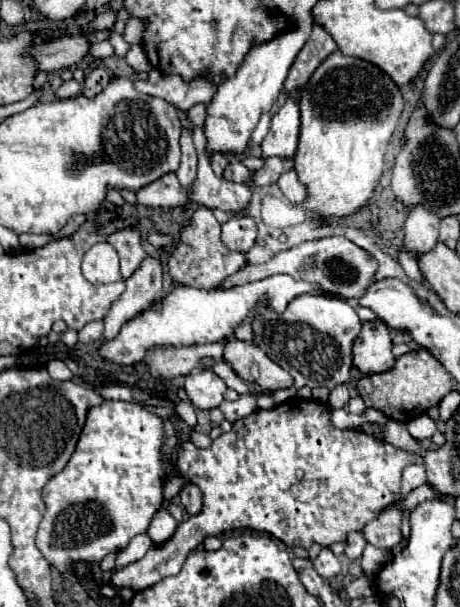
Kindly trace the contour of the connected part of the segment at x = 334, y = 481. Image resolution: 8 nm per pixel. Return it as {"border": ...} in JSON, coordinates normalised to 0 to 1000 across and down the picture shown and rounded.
{"border":[[[637,654],[637,657],[628,657],[628,661],[620,661],[620,664],[602,667],[602,671],[593,671],[593,674],[585,674],[585,677],[559,674],[559,677],[546,680],[541,687],[533,687],[533,690],[524,690],[524,694],[511,694],[511,697],[507,697],[507,707],[502,707],[498,713],[485,713],[480,720],[472,720],[472,723],[459,730],[459,736],[450,736],[450,740],[433,740],[433,736],[424,736],[415,727],[402,727],[402,730],[389,733],[389,740],[385,740],[385,759],[380,759],[380,766],[376,766],[376,783],[367,779],[354,815],[359,815],[363,822],[372,822],[376,815],[385,815],[385,802],[393,806],[402,796],[420,796],[420,799],[428,799],[428,802],[437,806],[437,812],[441,812],[441,825],[446,825],[446,829],[441,829],[441,839],[437,839],[437,845],[411,852],[402,862],[389,862],[389,871],[380,871],[380,878],[372,881],[372,891],[359,891],[354,898],[333,898],[333,901],[315,911],[311,921],[293,924],[293,928],[285,928],[285,931],[276,931],[276,934],[267,934],[263,941],[250,941],[246,951],[241,951],[241,960],[246,960],[250,967],[280,967],[280,970],[289,970],[289,974],[311,974],[311,970],[337,964],[337,960],[341,960],[346,954],[354,954],[354,951],[385,947],[389,937],[393,937],[393,931],[398,931],[398,924],[407,921],[407,914],[411,914],[420,904],[428,904],[428,901],[446,891],[446,885],[459,885],[459,881],[463,881],[463,885],[476,885],[476,881],[485,881],[485,878],[493,878],[493,875],[507,875],[507,871],[572,875],[572,878],[585,878],[585,881],[602,885],[602,888],[615,891],[624,901],[650,898],[650,901],[659,901],[659,904],[672,904],[680,895],[693,895],[693,898],[702,898],[702,901],[715,901],[720,895],[733,895],[733,891],[750,895],[759,875],[785,875],[785,871],[793,868],[793,862],[802,862],[807,855],[815,855],[837,835],[846,835],[850,829],[859,829],[859,825],[867,822],[867,812],[872,812],[872,779],[876,779],[876,773],[880,773],[885,766],[902,763],[902,756],[907,756],[902,746],[889,746],[889,743],[880,743],[880,740],[867,740],[867,736],[859,736],[859,733],[850,733],[850,730],[841,730],[841,727],[833,727],[833,723],[820,723],[820,720],[811,720],[811,717],[785,710],[785,707],[733,707],[733,703],[724,703],[720,694],[715,694],[715,671],[702,667],[702,664],[693,664],[693,661],[680,661],[680,657],[650,657],[650,654]]]}

